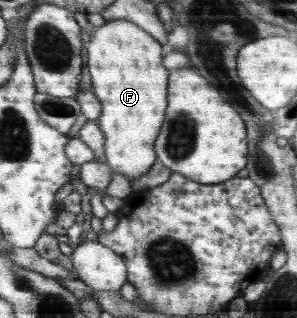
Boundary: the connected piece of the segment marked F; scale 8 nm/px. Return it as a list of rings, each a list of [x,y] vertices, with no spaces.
[[[125,19],[107,20],[104,25],[94,27],[87,38],[85,54],[88,55],[88,71],[92,80],[92,91],[101,103],[101,116],[97,124],[105,135],[106,162],[116,174],[125,175],[130,183],[142,177],[152,163],[156,161],[154,141],[160,131],[166,113],[166,93],[169,82],[169,73],[162,65],[160,43],[144,28]]]

